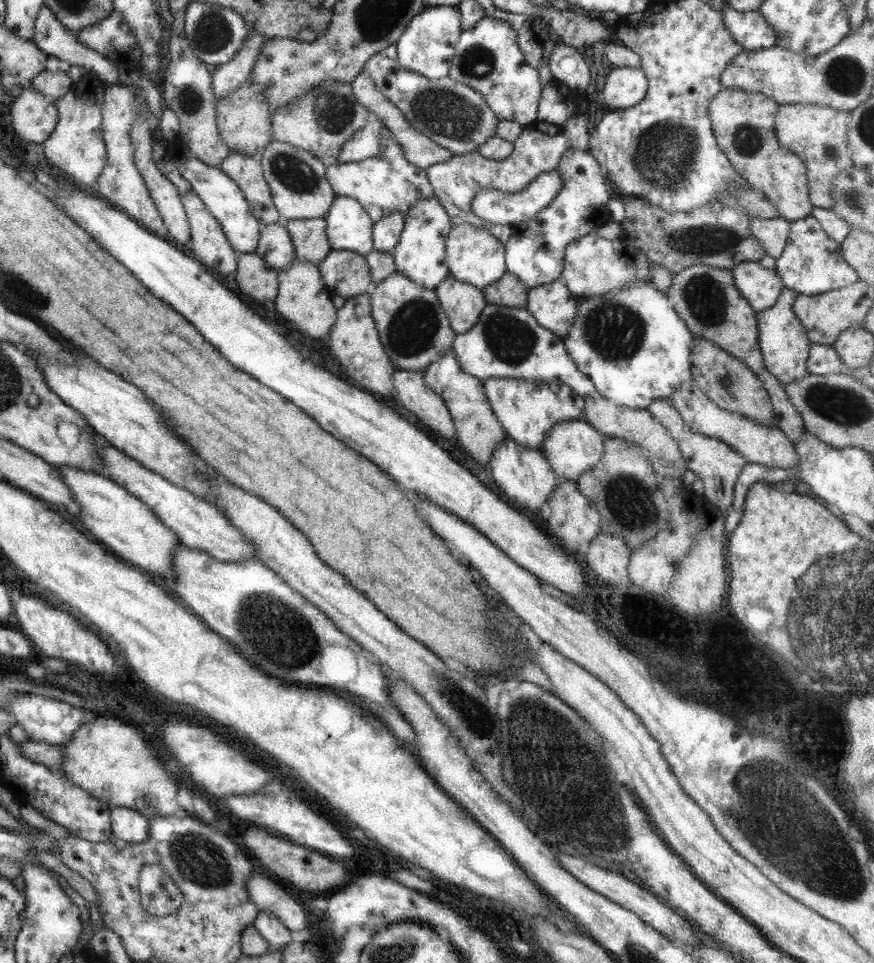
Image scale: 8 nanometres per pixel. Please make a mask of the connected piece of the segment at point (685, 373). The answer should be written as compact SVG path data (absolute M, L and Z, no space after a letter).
M632 282L602 297L582 299L574 324L564 338L565 349L604 398L626 408L646 409L654 399L672 396L679 388L694 382L690 354L695 336L672 308L665 291L656 289L651 282Z

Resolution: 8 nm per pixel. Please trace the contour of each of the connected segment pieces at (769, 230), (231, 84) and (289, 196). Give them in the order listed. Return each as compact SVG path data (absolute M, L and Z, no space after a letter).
M750 217L750 235L760 242L766 255L778 259L788 242L790 222L763 217Z
M250 31L244 48L230 62L219 65L212 77L212 88L217 100L242 88L249 80L251 68L266 39L263 34Z
M276 140L270 141L258 157L282 221L325 219L337 195L328 182L325 162L310 152Z

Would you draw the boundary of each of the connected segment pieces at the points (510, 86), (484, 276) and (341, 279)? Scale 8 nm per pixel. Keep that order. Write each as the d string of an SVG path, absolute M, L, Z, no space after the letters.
M485 17L474 28L463 30L456 43L449 77L479 92L499 120L511 120L523 127L537 120L543 89L539 71L527 64L516 33L505 21Z
M468 223L453 226L446 238L445 252L449 275L480 290L495 284L507 270L505 245L490 235L486 229Z
M332 251L330 255L319 265L319 271L326 289L332 297L340 296L345 300L369 292L373 287L373 280L370 274L364 255L349 251Z

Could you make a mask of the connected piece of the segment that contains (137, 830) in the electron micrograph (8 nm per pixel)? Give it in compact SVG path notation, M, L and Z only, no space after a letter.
M122 806L111 808L111 831L127 843L141 843L149 839L150 822L138 811Z

